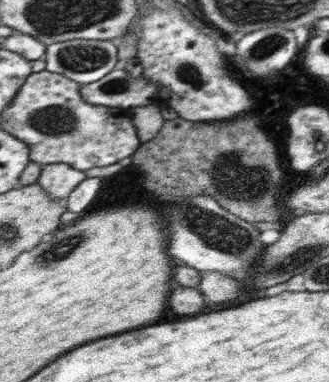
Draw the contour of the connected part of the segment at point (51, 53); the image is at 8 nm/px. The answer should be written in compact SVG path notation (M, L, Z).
M67 40L47 47L44 60L50 72L67 76L70 80L78 81L82 85L92 84L115 68L116 46L112 41L107 40Z

